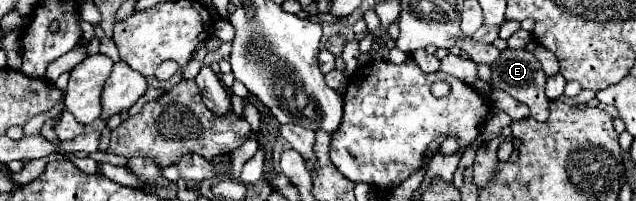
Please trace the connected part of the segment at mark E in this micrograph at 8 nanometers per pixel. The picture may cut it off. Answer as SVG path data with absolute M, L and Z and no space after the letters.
M504 49L500 59L496 61L496 67L490 69L496 89L502 89L516 101L526 103L536 121L548 119L550 101L544 93L546 75L538 59L530 51Z

